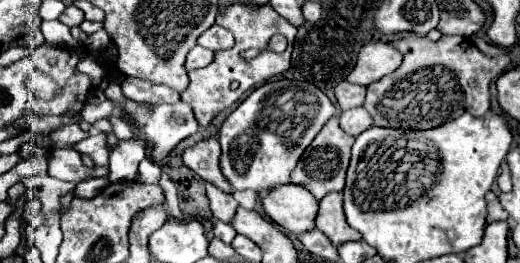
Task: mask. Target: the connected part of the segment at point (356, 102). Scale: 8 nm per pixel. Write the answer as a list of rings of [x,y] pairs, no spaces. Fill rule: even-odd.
[[[342,81],[336,85],[336,99],[338,99],[338,105],[342,111],[360,107],[364,103],[364,95],[366,95],[366,87],[352,85],[348,81]]]

